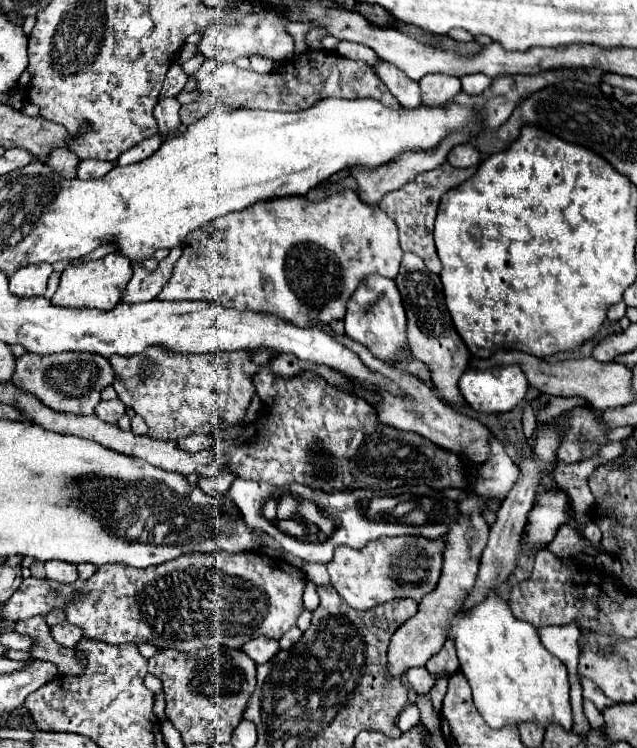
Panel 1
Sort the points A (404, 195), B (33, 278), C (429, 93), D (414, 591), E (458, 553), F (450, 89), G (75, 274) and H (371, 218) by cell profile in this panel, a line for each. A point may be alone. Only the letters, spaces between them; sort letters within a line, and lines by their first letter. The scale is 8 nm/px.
A
B
C F
D
E
G
H

